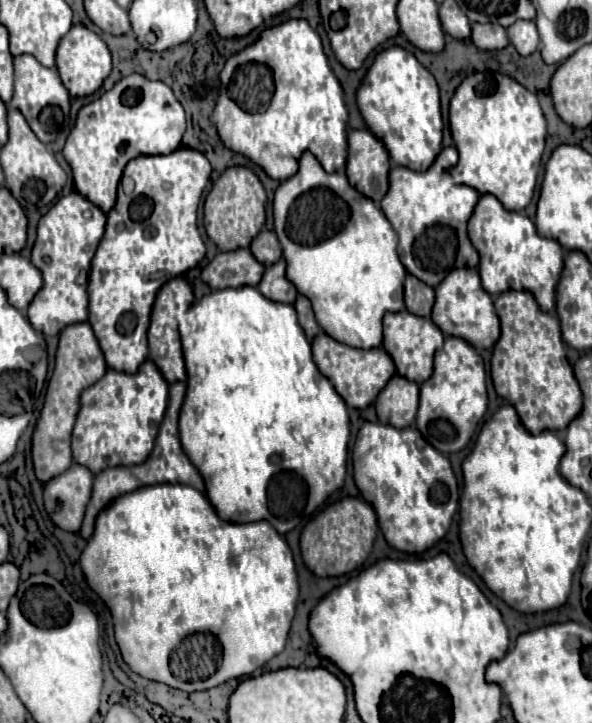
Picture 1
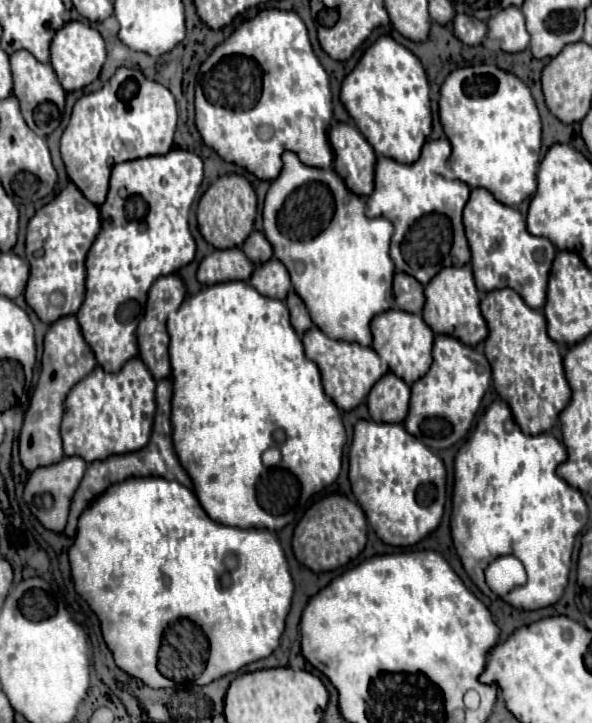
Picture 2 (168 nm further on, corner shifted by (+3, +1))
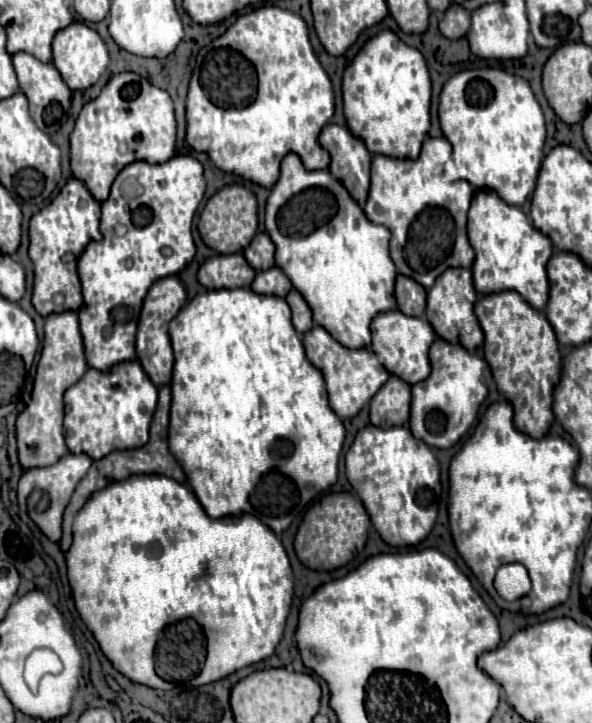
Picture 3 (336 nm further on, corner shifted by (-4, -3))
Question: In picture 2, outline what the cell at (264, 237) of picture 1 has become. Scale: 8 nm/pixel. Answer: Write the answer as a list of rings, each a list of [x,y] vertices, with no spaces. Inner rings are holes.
[[[252,231],[248,235],[248,239],[242,245],[242,251],[254,265],[262,265],[272,257],[272,247],[270,247],[268,239],[264,237],[264,233],[260,233],[260,231]]]

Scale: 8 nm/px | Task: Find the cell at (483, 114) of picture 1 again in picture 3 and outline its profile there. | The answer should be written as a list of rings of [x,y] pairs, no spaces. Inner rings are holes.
[[[499,67],[455,73],[439,97],[443,135],[453,145],[459,177],[475,189],[493,189],[509,205],[523,205],[533,193],[543,161],[545,117],[529,87],[517,75]]]

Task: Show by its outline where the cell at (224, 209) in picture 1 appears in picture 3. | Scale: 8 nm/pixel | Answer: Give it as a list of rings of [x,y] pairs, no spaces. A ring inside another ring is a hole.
[[[227,185],[217,191],[205,205],[199,217],[199,233],[207,247],[215,249],[217,253],[229,255],[243,251],[257,231],[257,197],[253,191],[241,185]]]

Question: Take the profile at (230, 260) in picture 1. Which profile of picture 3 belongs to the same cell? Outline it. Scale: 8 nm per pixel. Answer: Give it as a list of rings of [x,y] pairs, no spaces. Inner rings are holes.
[[[243,253],[213,255],[199,269],[199,283],[207,289],[221,287],[249,287],[255,279],[253,267],[245,261]]]

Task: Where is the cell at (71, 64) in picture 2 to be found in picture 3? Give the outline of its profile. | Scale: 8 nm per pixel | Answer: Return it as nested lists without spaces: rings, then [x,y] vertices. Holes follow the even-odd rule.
[[[71,23],[53,39],[53,63],[71,91],[85,91],[105,73],[109,65],[109,53],[97,31],[89,29],[85,23]]]

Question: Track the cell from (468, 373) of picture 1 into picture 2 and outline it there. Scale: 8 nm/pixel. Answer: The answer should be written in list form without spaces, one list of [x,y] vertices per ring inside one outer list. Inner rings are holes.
[[[438,335],[434,339],[432,357],[434,361],[430,371],[412,385],[410,411],[404,427],[430,449],[446,449],[468,433],[480,401],[490,385],[492,373],[484,355],[464,347],[458,339],[448,335]]]

